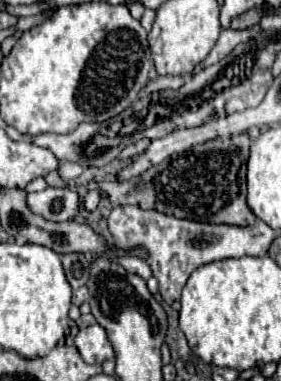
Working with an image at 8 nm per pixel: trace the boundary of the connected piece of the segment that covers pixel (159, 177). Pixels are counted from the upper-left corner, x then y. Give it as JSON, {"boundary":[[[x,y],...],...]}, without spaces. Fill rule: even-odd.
{"boundary":[[[232,136],[230,140],[208,140],[186,152],[174,154],[158,166],[148,168],[126,182],[88,182],[88,190],[98,190],[112,204],[130,204],[144,210],[158,210],[176,218],[188,218],[208,224],[252,226],[256,216],[246,204],[246,160],[248,136]]]}

